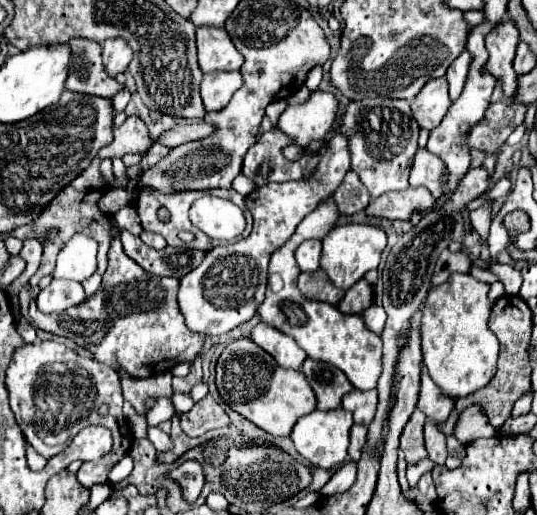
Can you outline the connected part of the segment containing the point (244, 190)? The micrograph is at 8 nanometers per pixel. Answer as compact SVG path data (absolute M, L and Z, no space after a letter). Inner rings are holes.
M241 173L232 182L232 188L242 196L247 197L254 191L256 185L251 179L248 179Z

